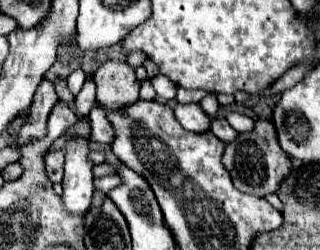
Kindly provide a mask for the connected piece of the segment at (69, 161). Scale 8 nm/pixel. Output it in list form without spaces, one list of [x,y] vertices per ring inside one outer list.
[[[74,138],[66,144],[66,172],[62,180],[62,202],[70,216],[84,216],[92,204],[92,164],[88,162],[88,140]]]

